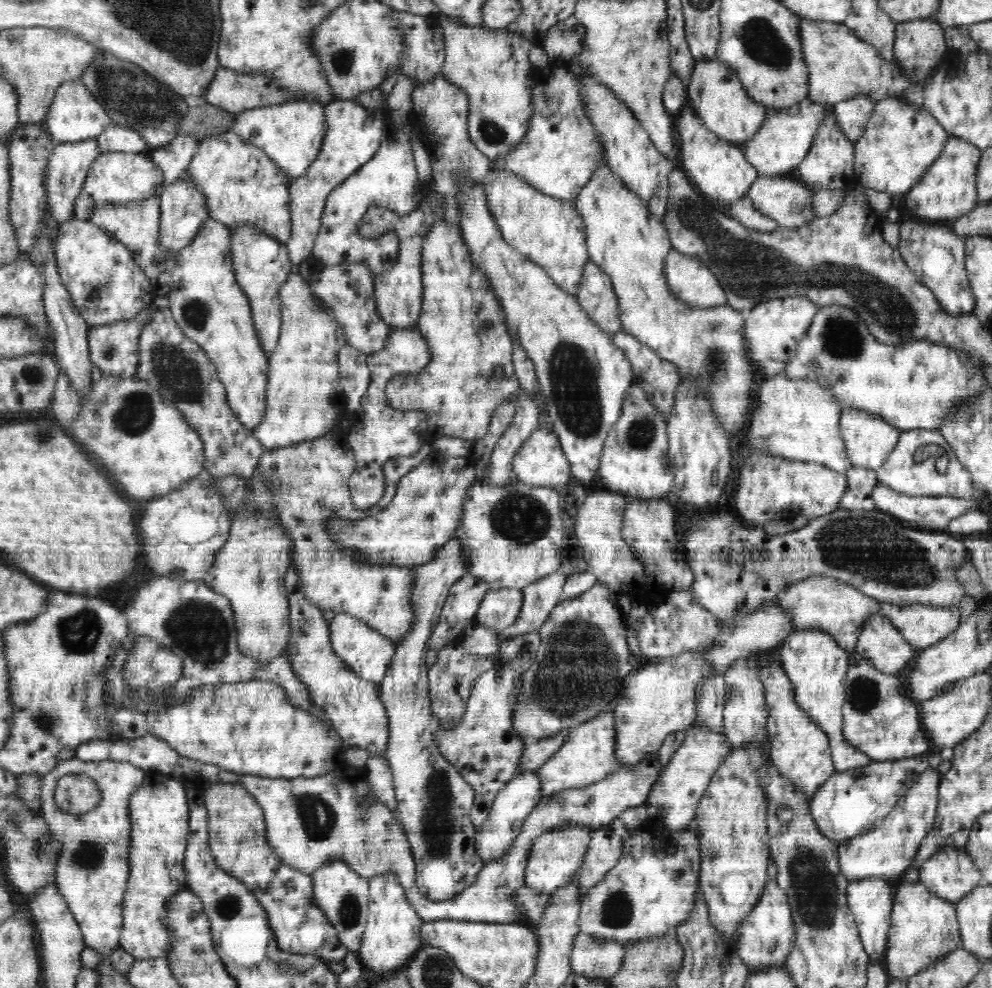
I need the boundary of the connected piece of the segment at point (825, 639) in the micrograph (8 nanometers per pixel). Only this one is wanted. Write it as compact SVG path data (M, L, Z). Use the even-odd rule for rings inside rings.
M798 629L778 646L778 654L782 659L784 671L790 677L790 683L794 687L794 700L798 707L816 721L824 733L828 735L834 770L844 772L851 768L863 767L873 760L860 749L850 745L844 739L843 733L843 704L845 701L845 678L850 666L850 653L833 640L827 632L820 629Z

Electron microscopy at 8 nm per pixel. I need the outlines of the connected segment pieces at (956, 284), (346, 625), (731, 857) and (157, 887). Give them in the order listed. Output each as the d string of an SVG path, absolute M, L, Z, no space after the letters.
M906 222L900 226L898 249L904 262L915 272L918 280L926 285L937 298L941 308L948 314L959 317L972 315L976 306L976 297L970 288L966 272L965 239L948 228L940 226L918 226Z
M335 613L329 625L330 645L336 655L344 659L344 665L366 680L375 683L382 682L396 652L396 643L350 613Z
M755 744L733 748L716 769L695 816L701 866L699 887L708 905L712 926L733 944L743 919L760 902L768 876L767 800L759 783L759 768L768 759Z
M145 771L140 788L132 794L130 807L131 844L129 851L130 875L124 895L123 924L119 947L135 959L166 957L174 935L164 925L172 896L188 890L185 874L185 853L188 845L188 807L185 780L160 773Z

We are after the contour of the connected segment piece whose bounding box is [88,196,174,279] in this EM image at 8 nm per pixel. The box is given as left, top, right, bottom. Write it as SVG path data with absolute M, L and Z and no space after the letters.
M150 196L135 203L115 203L96 206L88 221L104 229L114 239L124 243L142 272L150 279L156 278L160 270L174 270L174 257L160 247L160 197Z

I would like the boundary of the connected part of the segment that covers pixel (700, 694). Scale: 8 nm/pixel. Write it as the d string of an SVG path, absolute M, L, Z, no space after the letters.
M724 674L702 678L696 688L696 720L694 725L724 733L723 708L727 701Z

